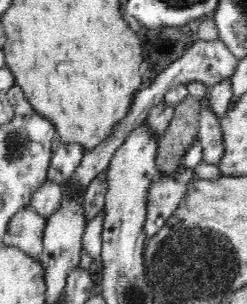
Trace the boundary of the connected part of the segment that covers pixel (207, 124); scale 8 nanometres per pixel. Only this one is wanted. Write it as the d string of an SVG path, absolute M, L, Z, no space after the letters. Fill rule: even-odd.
M211 86L208 87L207 93L200 100L201 117L198 139L203 148L202 159L207 163L218 165L223 153L222 131L220 131L220 119L216 117L209 105L209 93L211 93Z

